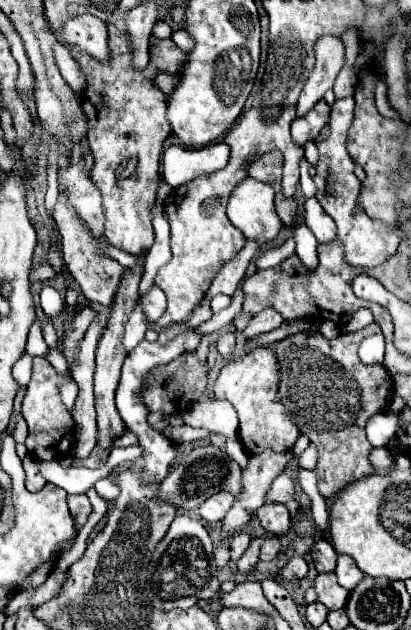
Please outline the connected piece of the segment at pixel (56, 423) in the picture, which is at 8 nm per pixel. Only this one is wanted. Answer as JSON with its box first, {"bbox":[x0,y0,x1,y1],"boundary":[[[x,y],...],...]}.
{"bbox":[23,358,75,461],"boundary":[[[33,358],[33,376],[27,386],[27,394],[23,398],[23,418],[29,426],[29,436],[25,440],[27,450],[37,456],[37,459],[49,461],[57,459],[59,442],[67,434],[74,435],[75,423],[71,418],[71,412],[65,410],[61,396],[59,396],[59,386],[61,386],[61,376],[53,370],[53,366],[45,358]]]}

